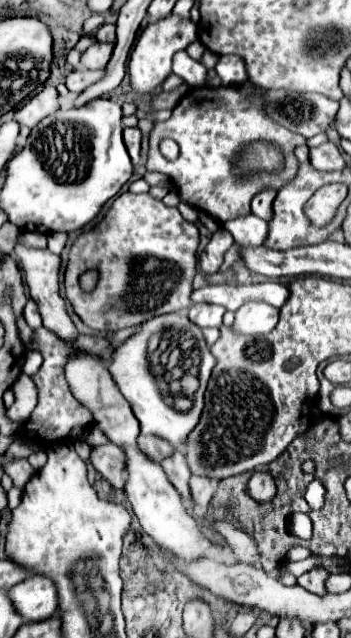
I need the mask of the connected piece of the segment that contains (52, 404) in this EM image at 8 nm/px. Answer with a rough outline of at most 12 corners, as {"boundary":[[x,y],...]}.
{"boundary":[[44,327],[32,333],[42,355],[32,381],[38,405],[26,435],[46,447],[68,439],[92,415],[64,381],[74,345]]}

